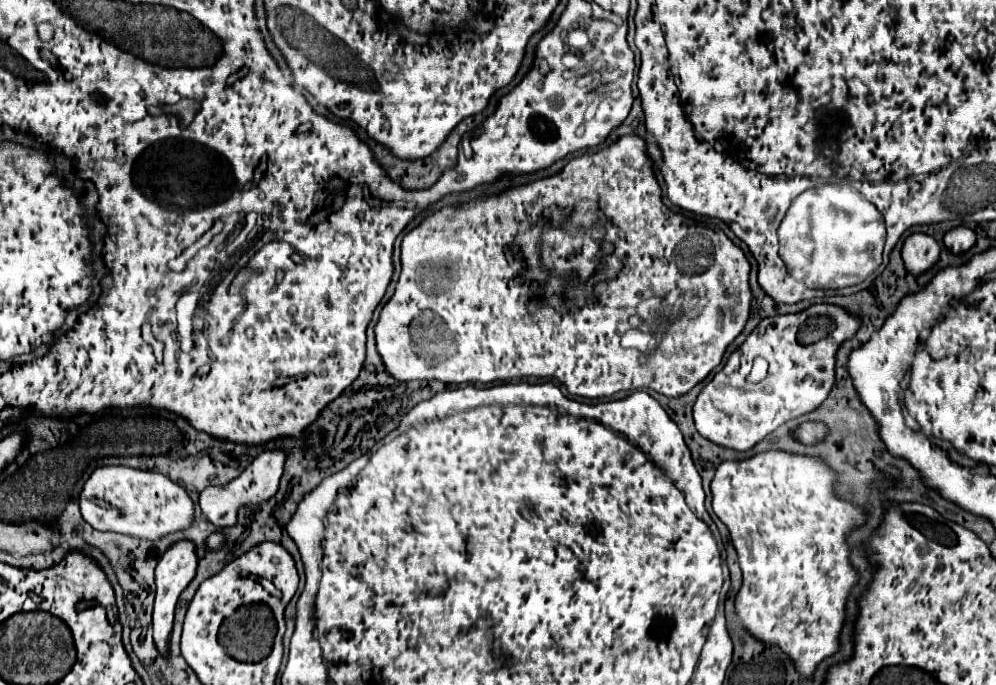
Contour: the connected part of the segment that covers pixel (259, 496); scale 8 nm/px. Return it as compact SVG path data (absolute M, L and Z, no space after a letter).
M282 448L266 450L258 458L254 458L254 462L236 480L224 484L224 486L210 486L210 488L202 490L200 492L200 508L202 508L204 518L210 524L214 524L218 530L226 530L236 524L236 516L242 506L260 504L260 502L270 500L278 490L278 482L280 482L286 458L288 458L288 452Z

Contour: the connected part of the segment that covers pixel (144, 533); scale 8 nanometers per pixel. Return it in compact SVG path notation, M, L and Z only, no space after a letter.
M104 466L92 472L80 494L82 518L96 530L120 532L136 538L158 540L176 530L188 528L194 504L188 494L170 478L126 466Z

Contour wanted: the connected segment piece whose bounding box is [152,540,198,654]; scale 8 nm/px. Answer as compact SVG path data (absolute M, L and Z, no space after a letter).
M178 540L174 542L164 556L160 558L158 566L156 566L156 602L154 602L154 640L156 646L162 654L166 654L168 650L168 636L172 630L172 620L174 620L174 608L176 602L182 594L182 590L192 582L192 578L196 576L196 564L198 564L198 556L196 556L196 546L190 540Z

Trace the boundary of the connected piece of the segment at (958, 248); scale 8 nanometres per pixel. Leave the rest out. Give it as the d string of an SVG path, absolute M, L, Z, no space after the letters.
M952 228L946 236L944 236L944 244L950 252L954 254L962 254L966 250L970 250L976 244L976 234L970 228Z

